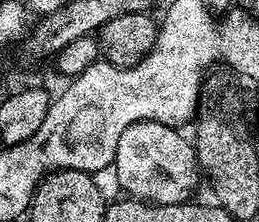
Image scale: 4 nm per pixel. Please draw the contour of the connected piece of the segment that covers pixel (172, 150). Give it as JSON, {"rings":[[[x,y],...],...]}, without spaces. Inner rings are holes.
{"rings":[[[134,122],[121,132],[114,164],[124,195],[157,206],[185,202],[192,197],[191,193],[201,179],[201,167],[195,157],[194,145],[179,133],[176,127],[160,122]]]}

